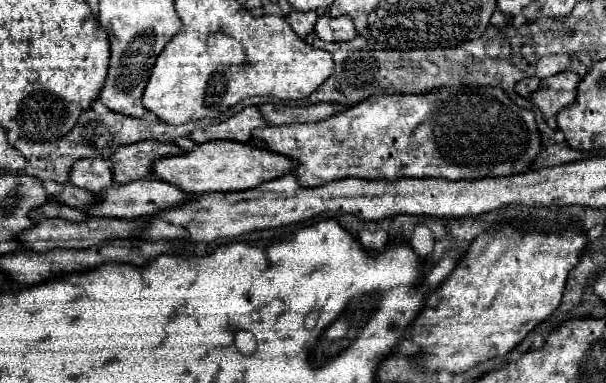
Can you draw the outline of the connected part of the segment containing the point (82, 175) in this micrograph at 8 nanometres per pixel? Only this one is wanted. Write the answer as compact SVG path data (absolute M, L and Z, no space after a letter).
M79 159L69 173L69 181L93 195L101 195L109 185L113 185L111 167L103 159Z

